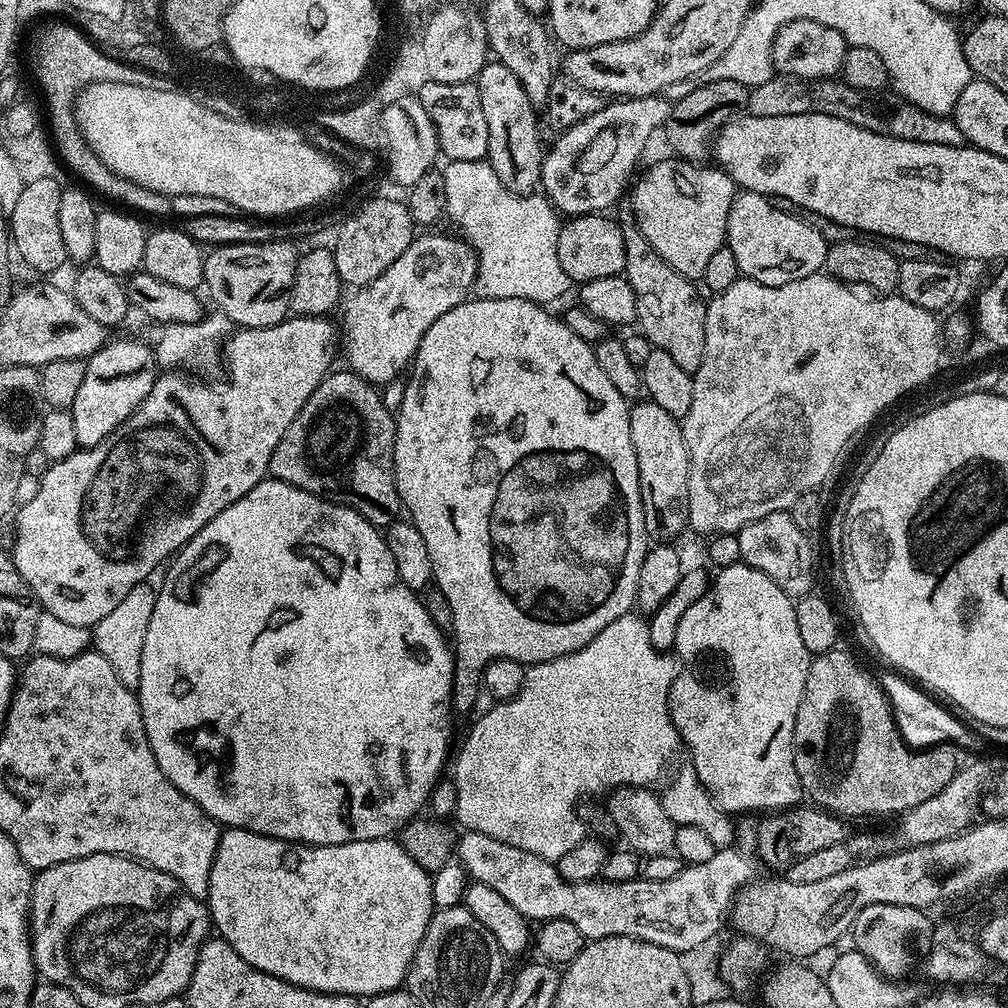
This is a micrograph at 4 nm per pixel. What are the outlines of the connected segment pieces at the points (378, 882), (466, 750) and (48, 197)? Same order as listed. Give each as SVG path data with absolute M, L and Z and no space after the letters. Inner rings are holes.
M224 828L220 833L218 850L214 866L210 870L210 886L206 897L206 907L210 913L211 923L219 935L250 966L262 970L279 980L290 982L299 988L311 992L328 992L332 996L355 996L371 998L383 992L395 992L408 979L408 968L412 965L414 954L426 934L432 921L434 905L432 903L432 876L400 845L399 839L367 840L366 842L346 842L334 846L317 848L307 844L294 844L286 840L275 840L262 834L254 834L241 828Z
M640 614L623 616L610 622L606 630L599 632L577 652L531 665L525 671L522 690L518 690L514 698L493 703L491 705L493 708L489 712L484 712L477 718L476 725L469 730L468 737L465 738L464 745L460 748L460 753L457 756L455 753L456 769L450 773L456 785L454 820L461 824L461 829L490 834L490 838L498 838L498 842L518 846L530 854L538 854L538 858L557 862L568 850L578 846L586 837L584 824L580 821L579 814L576 813L576 803L579 802L580 796L600 796L603 792L604 796L619 788L642 788L654 785L652 783L660 776L660 767L667 760L674 759L676 751L681 751L682 741L668 709L668 695L678 671L678 664L668 652L659 652L650 642L648 623L649 621Z
M56 176L29 179L8 216L11 247L15 255L19 259L21 256L36 272L56 272L69 263L66 246L62 243L62 230L58 227L58 202L62 191L58 181Z

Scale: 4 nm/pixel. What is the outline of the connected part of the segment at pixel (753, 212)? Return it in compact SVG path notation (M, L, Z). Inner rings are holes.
M741 191L730 210L726 247L734 250L741 277L781 288L786 282L798 282L798 278L821 271L830 244L823 231L775 206L780 207L767 196Z

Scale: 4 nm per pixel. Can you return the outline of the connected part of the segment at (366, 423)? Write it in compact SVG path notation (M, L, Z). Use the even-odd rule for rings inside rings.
M351 370L336 371L329 371L314 394L310 394L294 422L290 422L286 434L282 434L282 442L278 442L268 463L268 476L298 486L315 496L323 496L325 500L333 500L336 504L345 504L365 516L371 524L395 524L401 515L402 505L394 478L396 418L393 409L384 405L383 398L376 393L379 391L367 380Z

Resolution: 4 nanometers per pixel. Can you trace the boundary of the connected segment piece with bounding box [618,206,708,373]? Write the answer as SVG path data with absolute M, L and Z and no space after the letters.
M624 206L620 210L618 223L624 231L626 242L626 266L623 275L627 276L638 302L636 318L638 328L641 328L639 331L652 348L666 350L666 354L670 354L670 358L674 358L674 362L678 362L682 370L696 372L698 366L702 366L706 346L704 319L708 306L705 297L696 293L696 288L692 285L695 283L689 277L673 270L658 254L658 250L654 250L654 246L646 242L642 230L636 225L636 215L631 207Z

